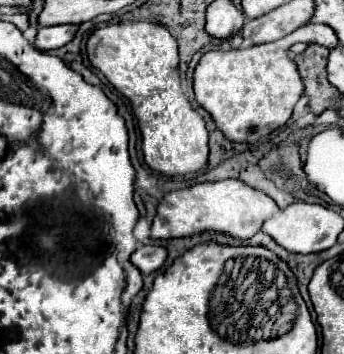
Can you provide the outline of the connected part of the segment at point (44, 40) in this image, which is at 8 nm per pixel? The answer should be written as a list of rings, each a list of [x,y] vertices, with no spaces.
[[[56,25],[56,27],[40,27],[36,35],[36,47],[42,51],[54,51],[64,47],[74,39],[78,25]]]

